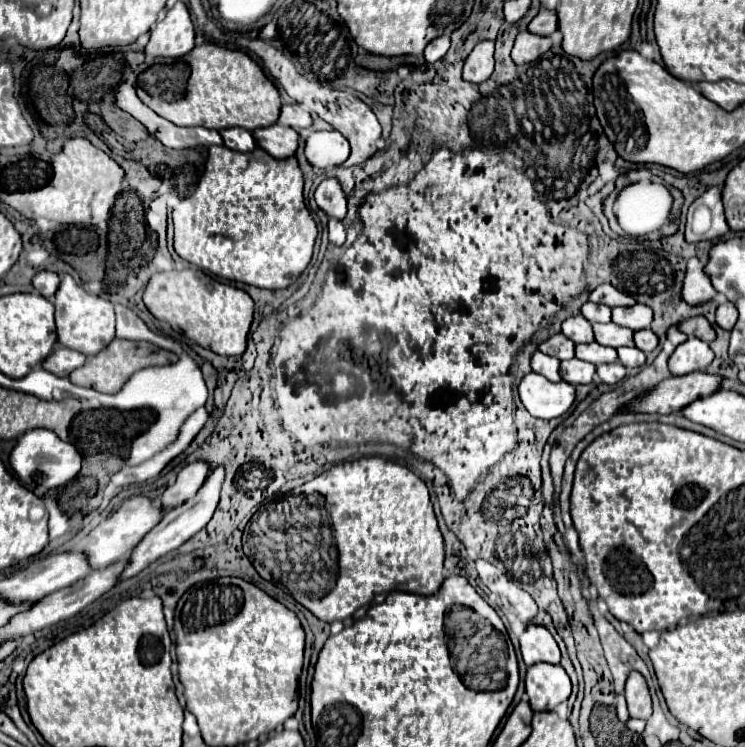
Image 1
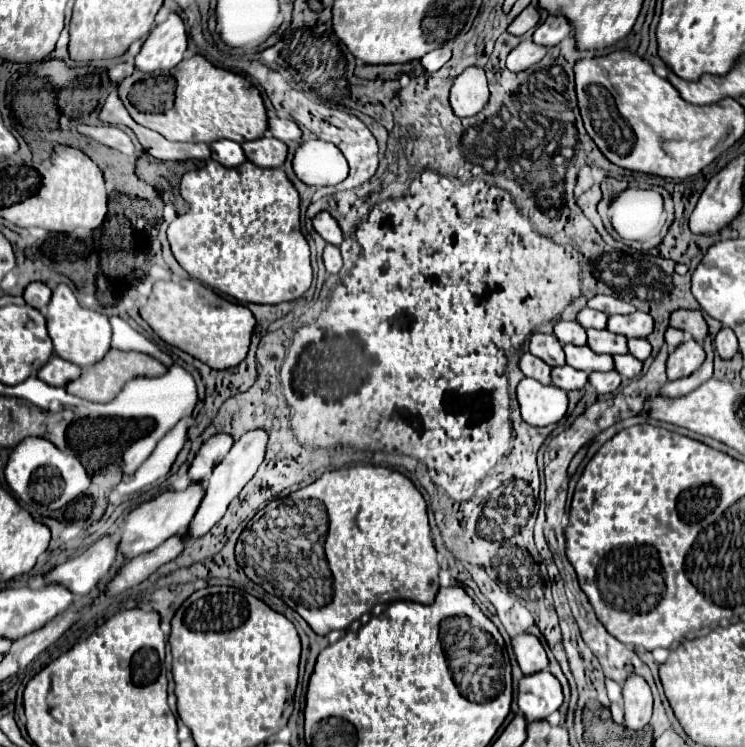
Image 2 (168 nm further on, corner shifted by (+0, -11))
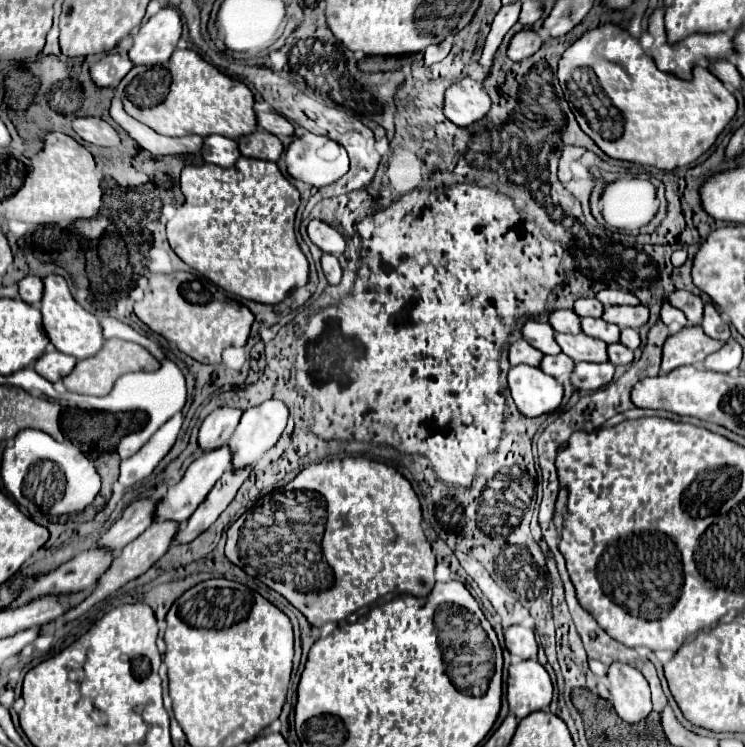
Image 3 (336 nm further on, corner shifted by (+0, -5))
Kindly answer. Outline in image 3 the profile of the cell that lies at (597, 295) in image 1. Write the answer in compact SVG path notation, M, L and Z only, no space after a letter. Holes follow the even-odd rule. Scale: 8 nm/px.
M601 290L597 294L597 300L603 302L603 306L613 306L613 304L629 304L629 306L637 306L639 300L635 294L629 292L621 292L621 290Z

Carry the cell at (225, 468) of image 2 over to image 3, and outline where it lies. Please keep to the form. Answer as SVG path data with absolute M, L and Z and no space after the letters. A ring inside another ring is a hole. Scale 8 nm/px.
M267 400L243 412L241 422L229 440L233 446L233 470L255 466L259 458L275 446L287 424L287 406L279 400Z

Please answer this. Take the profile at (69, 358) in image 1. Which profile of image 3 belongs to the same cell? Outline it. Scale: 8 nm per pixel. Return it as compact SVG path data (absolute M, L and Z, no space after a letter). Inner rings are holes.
M49 350L35 362L35 372L53 384L59 384L73 370L75 362L77 360L73 356L67 356L57 350Z

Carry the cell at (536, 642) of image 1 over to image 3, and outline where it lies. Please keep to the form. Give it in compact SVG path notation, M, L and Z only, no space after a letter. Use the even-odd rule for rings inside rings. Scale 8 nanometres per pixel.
M511 626L505 630L505 646L517 660L537 658L537 640L533 630L523 626Z

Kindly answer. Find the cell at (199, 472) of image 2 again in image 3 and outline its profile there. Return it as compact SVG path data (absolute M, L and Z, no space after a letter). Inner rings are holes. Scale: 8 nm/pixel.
M235 408L213 410L199 428L199 448L203 452L209 452L209 450L217 450L217 446L225 446L233 436L241 414L243 412Z

